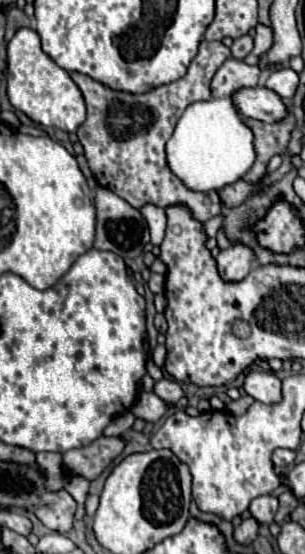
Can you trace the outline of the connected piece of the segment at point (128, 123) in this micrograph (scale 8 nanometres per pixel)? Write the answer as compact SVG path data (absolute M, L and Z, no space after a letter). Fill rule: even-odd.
M202 41L198 55L188 67L188 73L168 85L156 87L144 95L132 95L122 91L112 91L102 83L90 79L82 73L70 73L72 81L84 95L88 117L78 127L78 139L84 147L88 165L102 187L114 191L120 199L130 203L134 209L144 205L156 205L168 209L172 205L184 205L192 219L204 223L220 213L218 191L192 191L188 189L168 167L166 161L166 141L174 133L178 119L184 109L196 101L210 101L210 81L218 67L230 57L230 49L218 41ZM114 101L116 101L116 121L114 121Z

